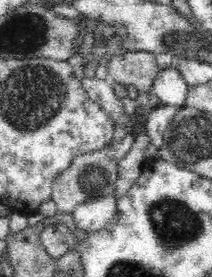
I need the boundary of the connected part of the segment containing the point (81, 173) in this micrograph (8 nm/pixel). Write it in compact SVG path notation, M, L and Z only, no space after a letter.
M128 132L124 136L124 140L114 140L102 152L86 153L75 157L73 165L70 166L69 170L66 170L57 179L57 182L54 182L54 192L51 199L55 202L57 210L72 215L72 212L78 208L79 204L92 201L93 199L103 199L106 196L112 196L114 190L116 190L116 182L118 182L116 176L117 164L120 160L124 160L124 156L132 150L134 138L133 133Z

